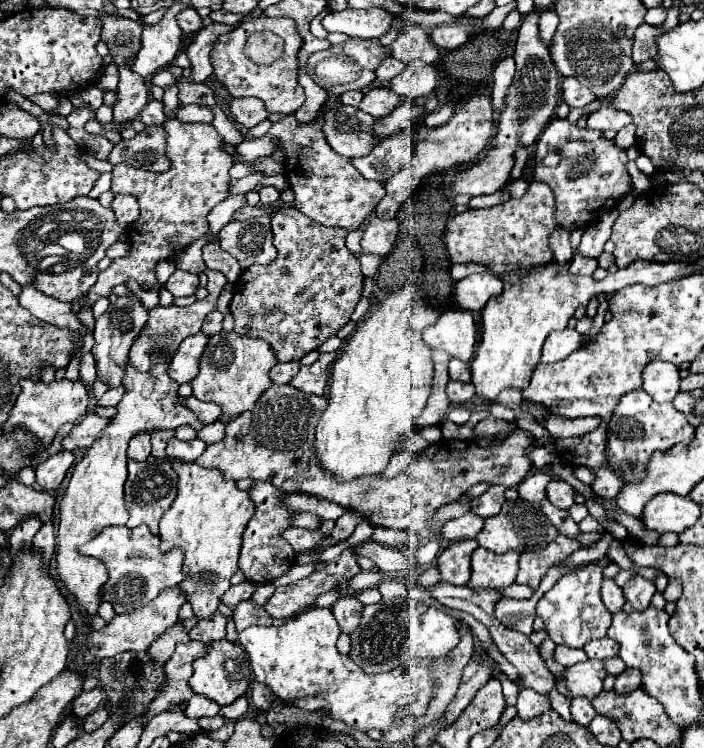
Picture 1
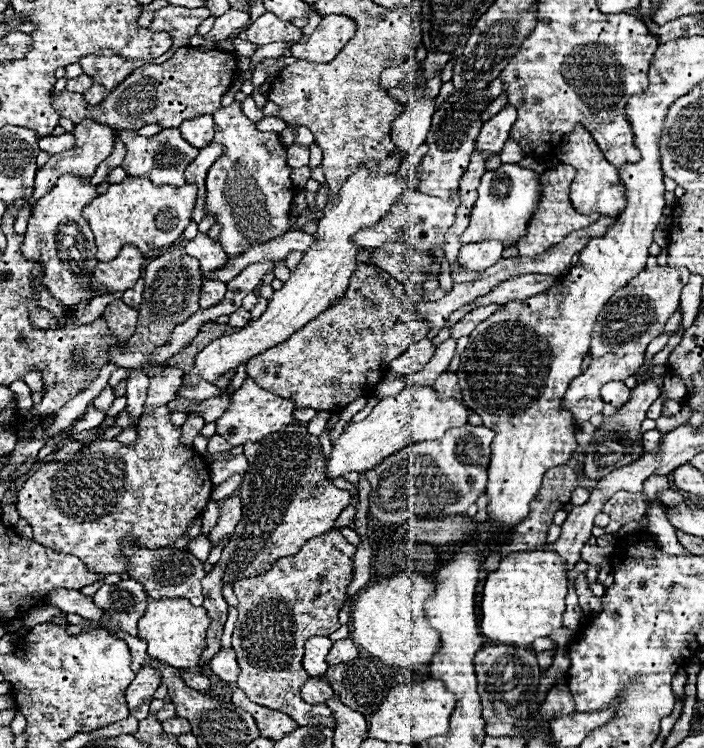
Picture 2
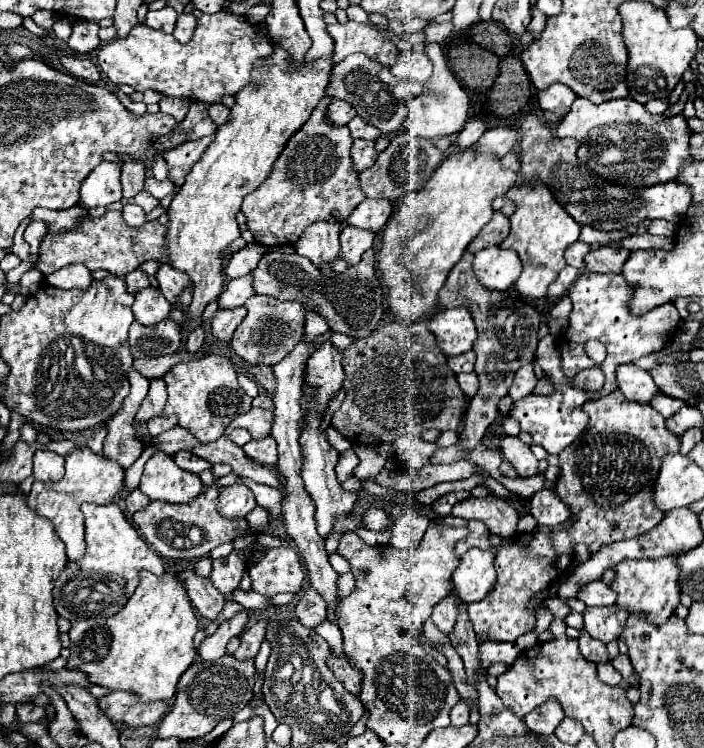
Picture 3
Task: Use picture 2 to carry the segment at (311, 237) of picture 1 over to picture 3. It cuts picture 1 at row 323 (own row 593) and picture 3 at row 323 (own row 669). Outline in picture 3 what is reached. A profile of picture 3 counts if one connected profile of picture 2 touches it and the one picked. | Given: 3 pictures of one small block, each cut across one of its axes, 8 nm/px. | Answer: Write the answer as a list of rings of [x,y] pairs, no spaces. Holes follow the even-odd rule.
[[[254,294],[246,300],[246,318],[240,322],[232,336],[232,350],[248,364],[262,364],[262,366],[274,366],[282,362],[296,342],[300,342],[304,334],[304,310],[300,302],[280,302],[272,296],[260,296]]]

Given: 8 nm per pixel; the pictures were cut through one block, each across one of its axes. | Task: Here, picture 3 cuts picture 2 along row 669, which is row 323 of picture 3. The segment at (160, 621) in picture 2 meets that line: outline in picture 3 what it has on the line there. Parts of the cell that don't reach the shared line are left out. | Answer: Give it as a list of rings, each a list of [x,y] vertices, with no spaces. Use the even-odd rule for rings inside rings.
[[[274,46],[268,60],[256,62],[252,84],[236,94],[236,106],[230,110],[230,120],[216,130],[214,142],[194,164],[168,208],[168,258],[176,270],[188,274],[192,280],[192,302],[184,308],[184,324],[196,322],[204,308],[220,298],[226,282],[226,260],[222,254],[240,236],[236,214],[240,212],[242,200],[268,178],[288,138],[310,118],[326,92],[332,60],[324,58],[314,64],[304,64],[296,74],[286,74],[286,70],[288,52],[280,46]]]

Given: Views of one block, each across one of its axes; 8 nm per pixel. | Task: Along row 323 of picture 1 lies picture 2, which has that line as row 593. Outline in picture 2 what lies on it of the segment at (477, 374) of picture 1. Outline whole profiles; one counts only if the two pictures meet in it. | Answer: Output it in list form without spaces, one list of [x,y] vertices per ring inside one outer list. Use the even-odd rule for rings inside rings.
[[[524,552],[508,554],[498,564],[486,582],[482,592],[482,634],[496,644],[530,648],[536,638],[550,636],[562,628],[564,598],[568,594],[568,578],[564,570],[564,558],[556,552]]]

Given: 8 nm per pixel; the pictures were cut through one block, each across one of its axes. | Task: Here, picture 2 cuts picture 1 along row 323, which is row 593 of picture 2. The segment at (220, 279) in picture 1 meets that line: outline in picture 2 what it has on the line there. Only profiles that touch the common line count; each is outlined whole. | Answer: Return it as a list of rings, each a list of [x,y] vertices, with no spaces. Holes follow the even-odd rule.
[[[128,540],[124,546],[124,554],[130,560],[128,566],[128,574],[132,580],[140,582],[142,586],[146,586],[146,594],[154,600],[162,600],[162,598],[186,598],[196,606],[204,604],[204,594],[200,588],[200,580],[204,578],[204,568],[202,562],[196,560],[188,550],[176,550],[172,546],[160,548],[160,550],[144,550],[144,548],[136,548],[132,546],[132,542]]]

